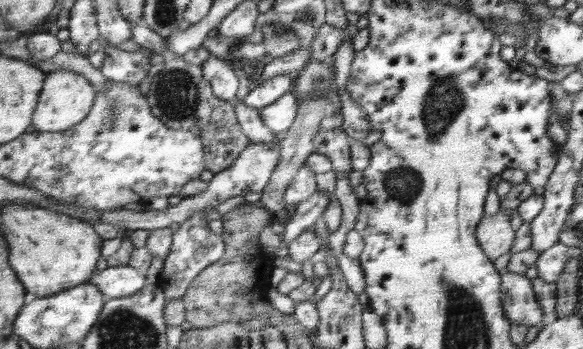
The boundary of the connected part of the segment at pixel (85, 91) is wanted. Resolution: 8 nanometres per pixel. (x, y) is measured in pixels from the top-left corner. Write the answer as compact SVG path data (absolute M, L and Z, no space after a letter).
M69 70L49 73L34 115L35 128L40 131L66 131L79 125L94 109L98 92L95 85L83 74Z

